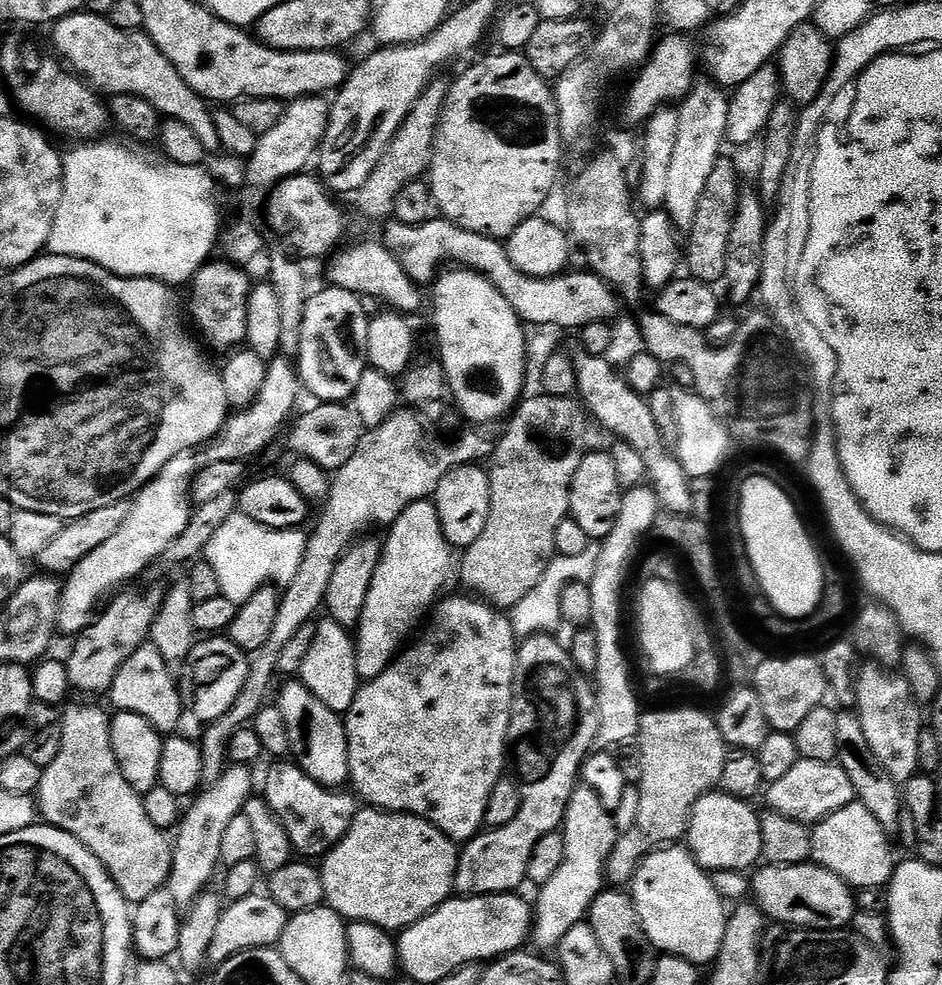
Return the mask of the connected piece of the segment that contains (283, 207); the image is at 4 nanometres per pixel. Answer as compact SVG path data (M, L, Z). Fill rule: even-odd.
M308 175L286 178L271 189L266 200L267 227L269 224L278 235L285 236L289 246L293 248L289 249L304 262L316 260L319 256L327 257L341 243L339 240L344 236L344 212L336 205L337 197L325 188L315 175Z

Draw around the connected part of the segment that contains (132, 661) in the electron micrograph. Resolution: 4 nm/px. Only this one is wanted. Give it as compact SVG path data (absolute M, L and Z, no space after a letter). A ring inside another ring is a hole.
M151 642L134 650L134 654L122 662L122 670L114 674L110 699L116 712L138 714L162 734L175 733L179 729L176 727L180 724L180 715L185 715L186 712L184 701L180 698L177 677L173 669L166 666L162 654L158 654Z

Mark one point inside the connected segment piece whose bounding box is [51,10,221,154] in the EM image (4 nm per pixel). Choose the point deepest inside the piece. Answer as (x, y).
(119, 62)

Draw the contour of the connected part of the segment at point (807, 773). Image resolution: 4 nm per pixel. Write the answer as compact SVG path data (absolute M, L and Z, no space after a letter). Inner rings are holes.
M800 760L789 770L784 777L778 778L778 782L767 785L767 807L773 812L782 814L786 818L794 818L794 822L802 822L809 826L815 826L830 814L842 810L842 806L850 806L856 800L854 785L842 770L840 765L833 762L814 762L813 760Z

